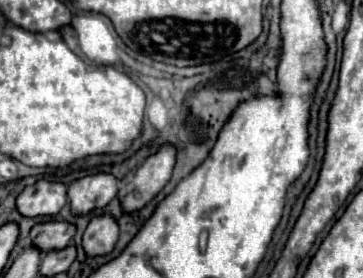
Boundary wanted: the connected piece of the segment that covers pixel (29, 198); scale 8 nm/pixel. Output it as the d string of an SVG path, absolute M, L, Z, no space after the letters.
M40 180L34 186L26 186L16 198L16 208L26 218L56 216L66 204L66 186L58 182Z

